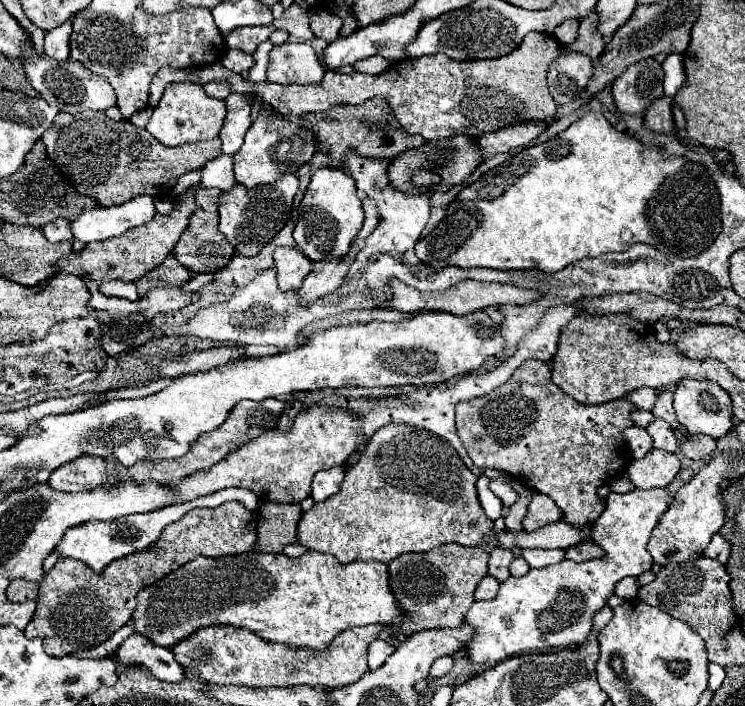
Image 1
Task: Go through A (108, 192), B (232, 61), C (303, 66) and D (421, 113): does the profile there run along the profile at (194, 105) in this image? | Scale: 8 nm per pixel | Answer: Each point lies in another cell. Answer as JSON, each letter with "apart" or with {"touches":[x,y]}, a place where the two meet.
{"A":{"touches":[178,145]},"B":"apart","C":"apart","D":{"touches":[176,82]}}

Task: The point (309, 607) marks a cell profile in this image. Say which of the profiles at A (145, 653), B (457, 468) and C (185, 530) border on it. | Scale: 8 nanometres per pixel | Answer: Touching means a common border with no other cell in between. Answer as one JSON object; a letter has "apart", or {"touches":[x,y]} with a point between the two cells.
{"A":{"touches":[152,641]},"B":{"touches":[349,562]},"C":{"touches":[177,569]}}

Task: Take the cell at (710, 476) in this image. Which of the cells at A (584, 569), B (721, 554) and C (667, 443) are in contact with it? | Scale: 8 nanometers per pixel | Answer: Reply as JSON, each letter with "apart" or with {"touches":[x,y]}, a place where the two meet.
{"A":{"touches":[651,532]},"B":{"touches":[709,542]},"C":"apart"}

